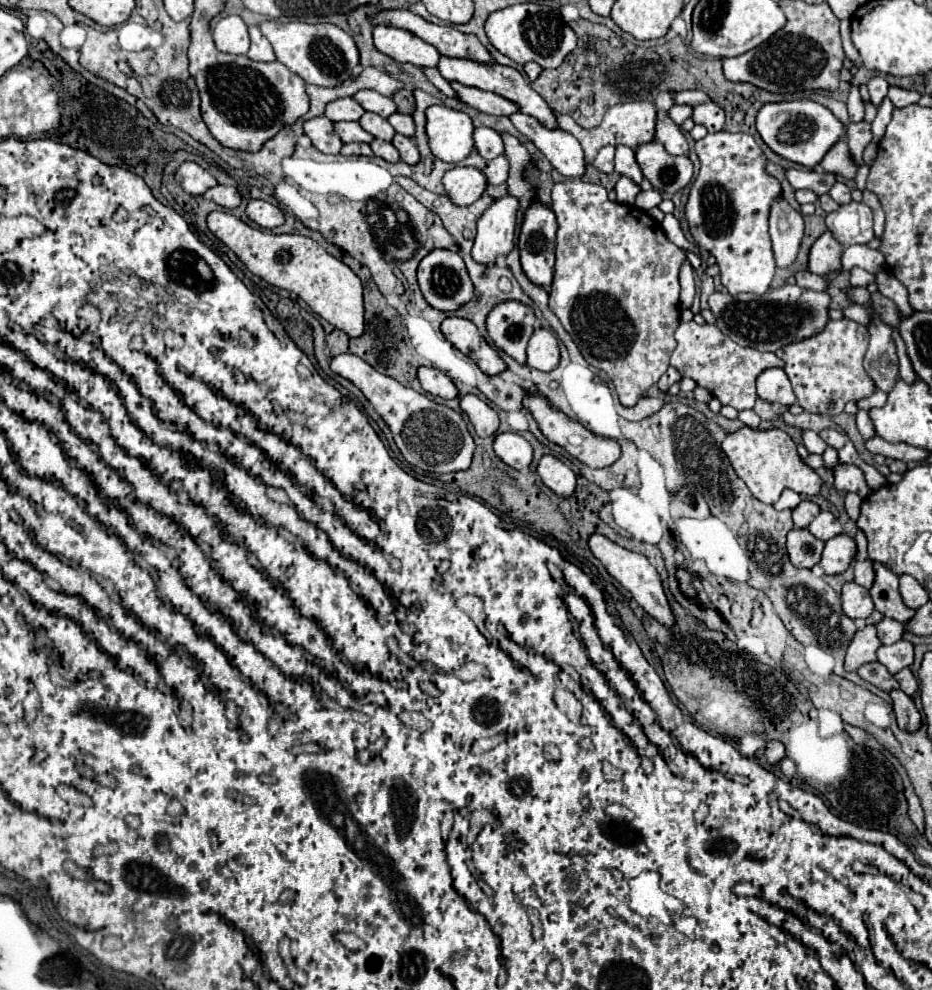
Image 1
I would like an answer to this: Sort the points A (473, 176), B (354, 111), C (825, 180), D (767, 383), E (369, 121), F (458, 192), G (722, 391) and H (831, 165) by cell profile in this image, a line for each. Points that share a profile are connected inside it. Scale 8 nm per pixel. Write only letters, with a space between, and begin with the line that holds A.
A F
B
C
D
E
G
H

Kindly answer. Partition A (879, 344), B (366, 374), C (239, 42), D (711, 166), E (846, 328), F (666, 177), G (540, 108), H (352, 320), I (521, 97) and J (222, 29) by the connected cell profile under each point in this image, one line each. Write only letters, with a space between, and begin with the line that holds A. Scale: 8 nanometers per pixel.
A
B
C J
D
E
F
G I
H

